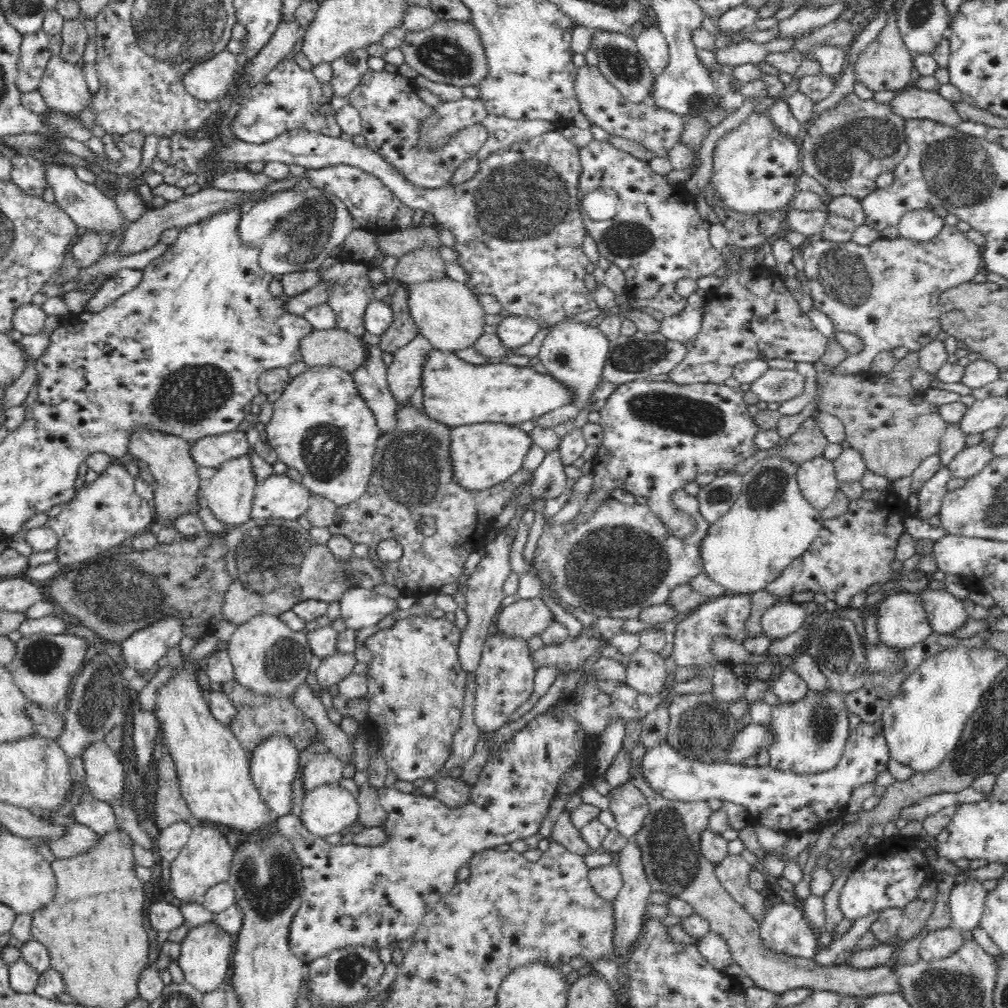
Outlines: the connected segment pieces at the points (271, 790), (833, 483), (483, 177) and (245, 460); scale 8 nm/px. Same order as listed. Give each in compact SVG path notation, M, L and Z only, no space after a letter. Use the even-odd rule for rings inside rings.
M276 734L266 738L251 755L250 773L253 784L275 818L290 815L294 807L293 783L299 772L299 752L300 749L292 744L290 738Z
M824 455L802 462L797 479L802 496L820 513L832 504L839 491L834 463Z
M293 129L291 132L285 132L280 136L270 140L270 142L264 142L264 144L248 144L242 142L240 139L233 137L233 141L222 142L220 148L216 148L212 159L218 162L224 162L226 165L244 166L249 162L283 162L284 164L298 164L298 166L304 166L306 169L321 169L325 166L336 166L337 164L343 164L348 166L355 166L356 168L362 169L364 172L369 172L374 176L378 177L381 182L386 185L395 195L410 208L414 209L417 213L432 213L435 218L435 222L441 228L447 228L455 236L456 244L453 249L459 252L458 264L464 267L466 272L470 276L470 280L466 283L467 288L474 292L474 295L480 296L480 294L492 294L500 305L502 305L503 315L520 315L532 318L541 328L542 327L554 327L560 322L572 319L576 314L586 313L590 310L597 308L597 303L594 301L594 294L592 291L586 288L584 280L586 278L586 266L588 266L589 260L582 249L582 242L586 238L585 224L583 223L582 212L581 212L581 201L578 198L579 194L579 180L581 177L581 160L579 157L578 146L574 145L569 139L566 139L559 131L548 131L544 134L539 134L537 137L526 139L522 142L515 142L506 148L500 149L498 152L491 154L486 160L480 163L478 172L464 184L448 184L441 186L440 188L422 188L416 186L410 181L406 180L406 177L399 173L394 166L386 162L386 159L382 158L378 153L374 152L368 145L357 146L354 144L352 139L345 136L338 138L326 136L324 134L313 133L304 129Z
M250 454L240 456L240 458L232 458L232 460L218 466L215 475L204 483L201 496L212 514L227 524L229 528L232 528L251 519L250 510L252 509L252 500L254 500L254 490L257 483L252 470Z

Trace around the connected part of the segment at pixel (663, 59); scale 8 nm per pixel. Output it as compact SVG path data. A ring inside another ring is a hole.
M660 27L639 28L635 32L635 39L640 55L646 59L653 76L661 76L668 66L670 55L668 41Z

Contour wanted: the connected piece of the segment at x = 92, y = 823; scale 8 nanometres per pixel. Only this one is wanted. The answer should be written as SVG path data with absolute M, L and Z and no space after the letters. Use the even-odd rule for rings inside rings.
M83 799L73 808L76 821L90 828L99 836L115 831L118 827L111 805L94 799Z

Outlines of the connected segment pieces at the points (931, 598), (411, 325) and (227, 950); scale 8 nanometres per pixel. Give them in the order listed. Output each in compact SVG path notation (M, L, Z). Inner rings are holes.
M928 587L918 593L934 633L950 635L964 628L969 614L962 599L956 598L948 591L933 591Z
M404 283L393 292L390 307L392 308L393 324L381 337L379 347L383 352L394 354L419 336L418 328L410 315L409 288Z
M215 917L214 920L202 924L202 926L191 928L182 941L178 960L185 981L202 994L220 989L221 985L230 977L235 943L235 937L224 932L224 929L215 922Z

